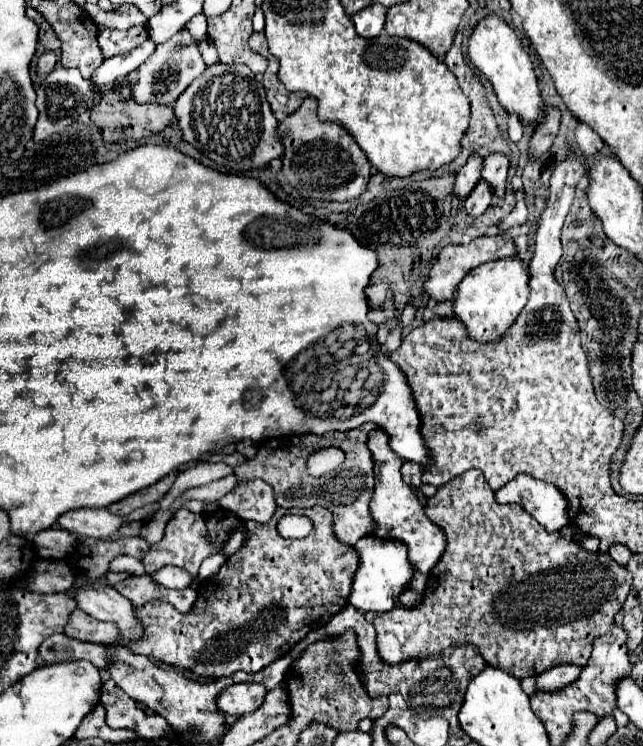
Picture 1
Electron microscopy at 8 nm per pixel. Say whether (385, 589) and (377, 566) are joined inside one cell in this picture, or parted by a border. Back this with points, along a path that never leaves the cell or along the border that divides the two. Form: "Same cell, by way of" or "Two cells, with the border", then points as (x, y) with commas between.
Same cell, by way of (377, 581)

